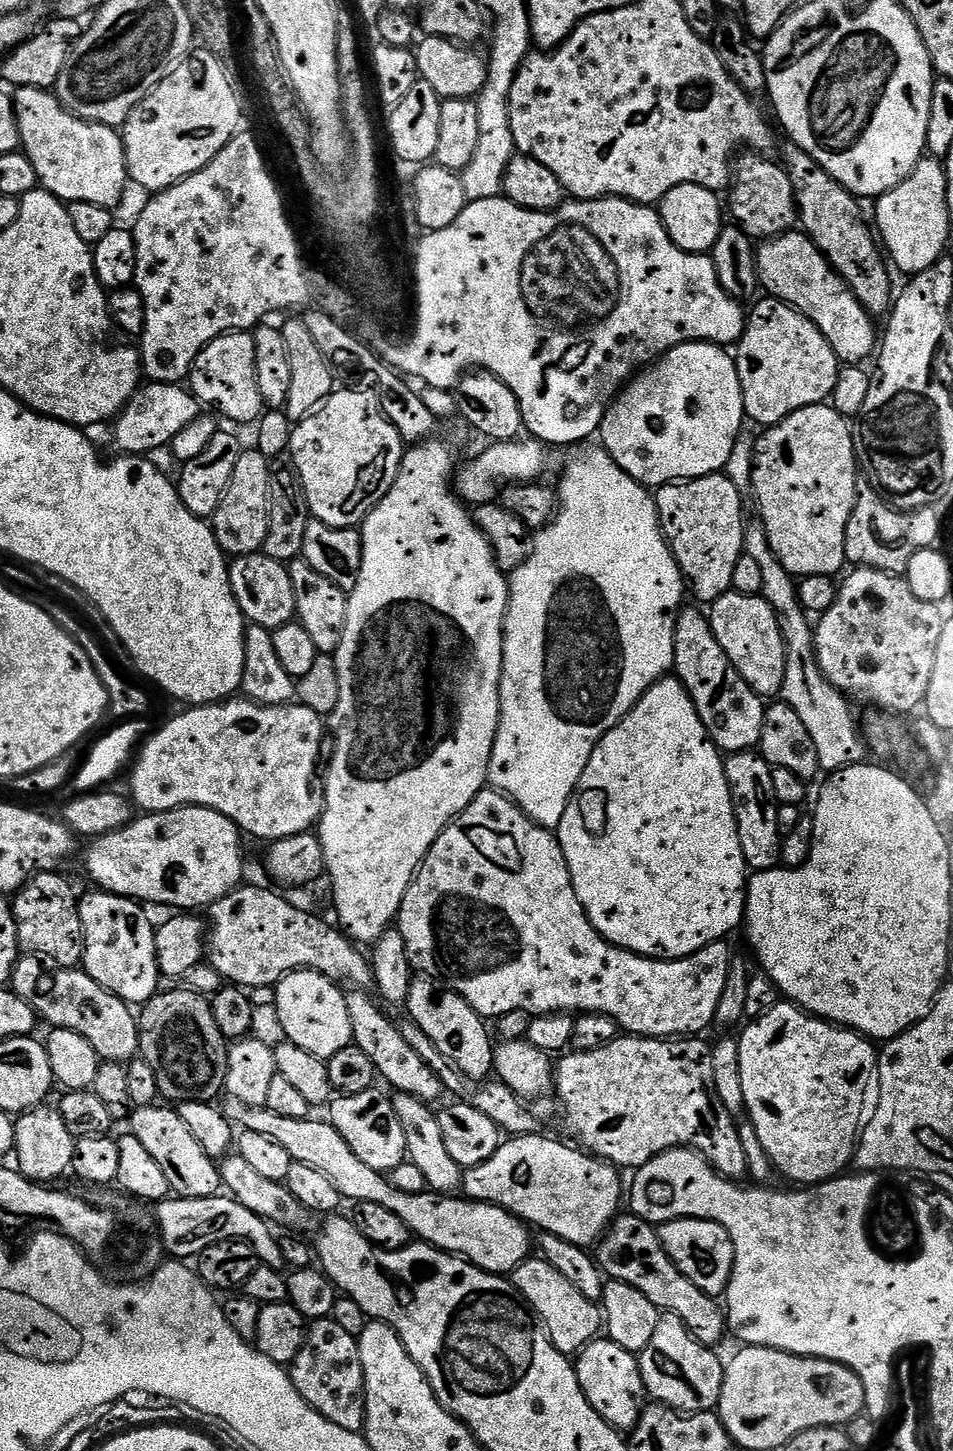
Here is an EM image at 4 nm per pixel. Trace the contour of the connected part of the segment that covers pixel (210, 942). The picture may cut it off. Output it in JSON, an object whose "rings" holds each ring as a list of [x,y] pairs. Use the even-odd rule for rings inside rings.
{"rings":[[[241,886],[235,888],[230,894],[226,894],[221,900],[216,900],[207,909],[206,912],[206,960],[212,963],[212,968],[220,976],[225,976],[227,983],[232,986],[239,986],[245,990],[253,990],[256,987],[270,987],[280,983],[283,976],[289,976],[291,972],[299,972],[301,970],[307,970],[309,972],[320,972],[327,980],[332,980],[337,986],[345,986],[344,984],[352,984],[353,989],[356,990],[368,990],[373,987],[374,981],[372,979],[372,965],[369,957],[364,956],[359,947],[339,927],[327,924],[324,920],[319,920],[312,912],[307,912],[304,908],[299,908],[296,904],[291,904],[284,896],[279,896],[276,892],[271,892],[268,888],[247,888],[247,886]]]}

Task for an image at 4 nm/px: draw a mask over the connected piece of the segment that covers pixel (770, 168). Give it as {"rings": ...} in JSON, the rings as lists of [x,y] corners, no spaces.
{"rings":[[[748,154],[744,161],[734,168],[734,179],[730,185],[732,192],[732,216],[739,228],[751,236],[753,241],[771,240],[793,231],[798,224],[798,211],[794,186],[788,176],[788,169],[767,160],[764,154]]]}

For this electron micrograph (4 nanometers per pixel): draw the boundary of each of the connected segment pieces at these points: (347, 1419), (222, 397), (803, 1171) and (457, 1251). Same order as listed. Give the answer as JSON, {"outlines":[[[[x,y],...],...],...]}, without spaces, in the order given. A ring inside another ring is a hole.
{"outlines":[[[[334,1319],[311,1321],[308,1337],[290,1365],[290,1375],[298,1394],[322,1418],[342,1426],[342,1430],[363,1433],[366,1418],[366,1398],[364,1393],[364,1371],[360,1357],[360,1341]]],[[[251,331],[225,332],[214,338],[198,354],[192,367],[190,391],[201,405],[208,404],[221,417],[233,420],[236,424],[255,425],[266,409],[262,393],[258,391],[258,362],[256,361],[256,338]]],[[[782,1002],[778,1006],[774,1006],[774,1010],[770,1010],[766,1014],[762,1014],[758,1019],[751,1021],[747,1025],[749,1028],[745,1030],[744,1033],[739,1033],[738,1039],[740,1042],[740,1061],[742,1062],[742,1094],[744,1095],[744,1107],[746,1109],[747,1119],[754,1126],[754,1130],[758,1130],[758,1139],[761,1140],[762,1146],[766,1146],[766,1154],[772,1160],[773,1169],[777,1173],[785,1172],[786,1175],[789,1176],[792,1180],[797,1180],[797,1185],[800,1186],[815,1186],[817,1184],[824,1183],[825,1180],[834,1180],[837,1176],[841,1175],[845,1171],[844,1168],[847,1164],[851,1165],[853,1163],[855,1154],[856,1154],[856,1146],[860,1138],[860,1134],[862,1131],[862,1121],[866,1116],[866,1108],[864,1112],[864,1095],[868,1092],[868,1087],[873,1087],[874,1077],[878,1072],[878,1048],[873,1041],[869,1040],[868,1037],[860,1035],[858,1032],[852,1031],[851,1028],[842,1028],[839,1024],[831,1024],[828,1020],[822,1020],[819,1016],[813,1016],[804,1011],[804,1009],[800,1008],[796,1004],[791,1002]]],[[[225,1099],[222,1111],[227,1120],[237,1129],[266,1134],[282,1150],[287,1150],[292,1161],[310,1166],[313,1170],[326,1174],[334,1190],[345,1201],[352,1200],[356,1204],[374,1202],[374,1206],[386,1206],[390,1214],[398,1214],[402,1222],[406,1222],[409,1233],[417,1241],[431,1244],[475,1264],[483,1272],[510,1274],[523,1260],[529,1259],[534,1248],[533,1229],[520,1217],[499,1208],[497,1204],[484,1204],[480,1200],[461,1198],[456,1194],[441,1194],[425,1190],[418,1194],[406,1194],[406,1190],[398,1190],[385,1173],[366,1166],[350,1146],[346,1146],[346,1138],[338,1134],[338,1130],[327,1119],[282,1118],[282,1114],[274,1114],[269,1108],[246,1106],[246,1102]]]]}

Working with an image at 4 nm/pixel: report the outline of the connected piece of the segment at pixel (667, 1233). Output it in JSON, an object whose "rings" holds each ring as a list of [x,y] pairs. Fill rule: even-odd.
{"rings":[[[677,1218],[659,1225],[660,1240],[664,1244],[666,1254],[702,1290],[707,1296],[723,1297],[728,1290],[728,1280],[732,1276],[734,1266],[734,1246],[730,1234],[722,1226],[709,1220],[693,1220]]]}

